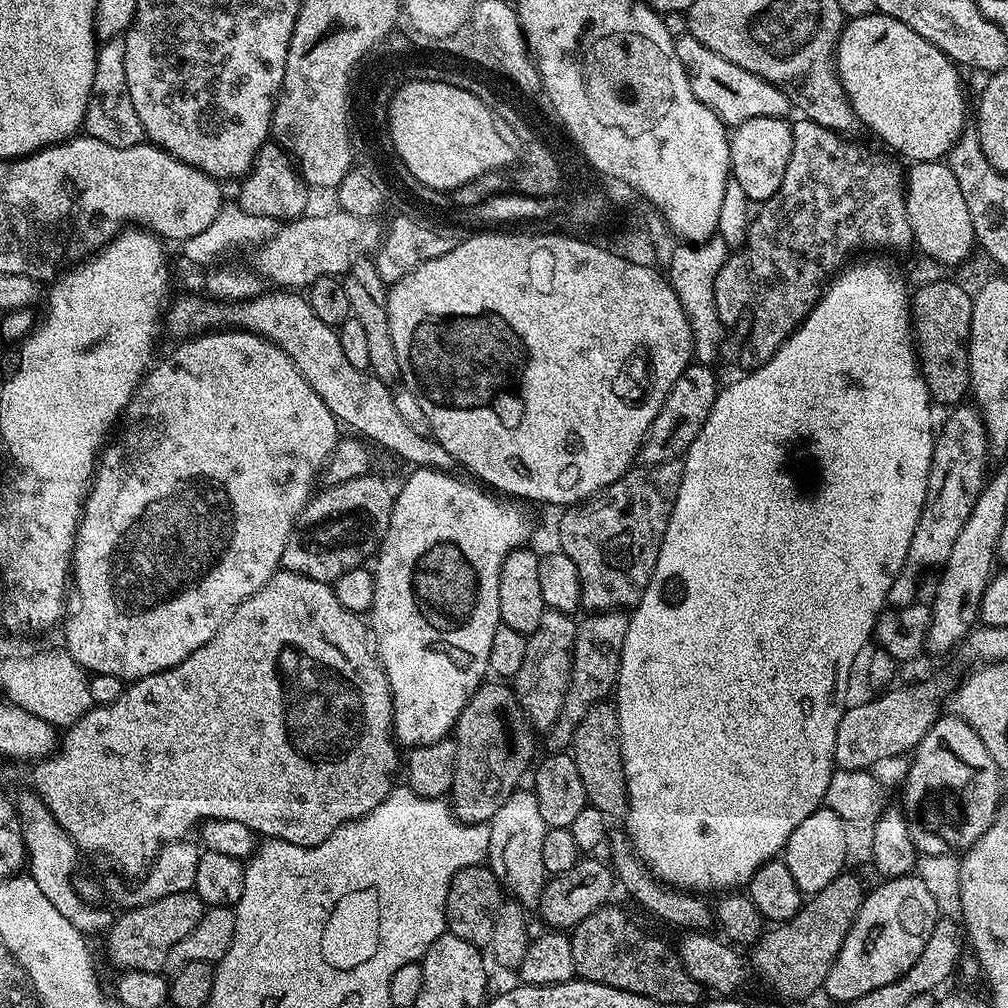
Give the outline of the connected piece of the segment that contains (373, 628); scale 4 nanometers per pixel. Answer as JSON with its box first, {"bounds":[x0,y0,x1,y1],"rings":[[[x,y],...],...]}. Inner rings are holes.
{"bounds":[370,468,532,750],"rings":[[[416,468],[409,472],[412,473],[409,474],[408,481],[401,486],[400,492],[398,488],[395,493],[390,514],[390,527],[384,539],[380,541],[378,555],[374,560],[374,602],[370,613],[370,632],[374,637],[374,647],[376,655],[380,658],[380,665],[388,676],[388,685],[392,695],[392,730],[395,739],[403,747],[405,744],[405,749],[411,750],[417,744],[433,744],[445,739],[455,729],[456,719],[462,714],[466,702],[470,702],[472,695],[479,690],[481,684],[485,683],[489,675],[490,641],[494,639],[494,630],[501,624],[498,582],[502,574],[502,566],[513,548],[522,548],[529,543],[528,539],[532,536],[532,524],[528,521],[527,514],[520,509],[523,507],[519,503],[509,502],[475,483],[467,484],[466,481],[459,480],[452,472],[440,472],[437,468]]]}

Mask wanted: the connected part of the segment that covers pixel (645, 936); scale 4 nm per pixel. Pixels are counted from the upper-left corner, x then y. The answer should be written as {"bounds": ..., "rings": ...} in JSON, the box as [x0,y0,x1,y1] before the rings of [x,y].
{"bounds":[571,907,701,1006],"rings":[[[612,907],[594,910],[590,918],[582,918],[582,922],[571,929],[576,976],[639,996],[648,996],[666,1006],[692,1004],[696,999],[699,1001],[701,985],[686,974],[679,951],[673,945],[671,948],[666,941],[659,940],[654,933],[647,932],[642,925],[628,920],[622,909]]]}

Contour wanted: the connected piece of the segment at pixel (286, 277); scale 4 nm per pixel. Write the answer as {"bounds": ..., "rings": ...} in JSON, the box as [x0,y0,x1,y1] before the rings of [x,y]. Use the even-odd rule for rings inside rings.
{"bounds":[251,210,382,290],"rings":[[[333,210],[333,212],[328,212],[325,216],[310,216],[311,214],[303,214],[296,219],[291,219],[286,223],[283,223],[280,227],[277,227],[276,233],[271,236],[271,238],[263,244],[263,246],[257,247],[255,249],[256,257],[253,258],[251,267],[254,269],[257,276],[263,278],[265,281],[271,282],[273,280],[273,285],[279,286],[284,290],[304,290],[312,285],[315,280],[322,278],[323,276],[334,276],[337,278],[343,277],[347,273],[348,269],[352,267],[352,261],[363,257],[365,254],[375,253],[376,249],[380,246],[380,241],[382,239],[382,228],[376,225],[377,221],[375,219],[363,220],[362,218],[354,218],[354,214],[346,214],[339,210]]]}

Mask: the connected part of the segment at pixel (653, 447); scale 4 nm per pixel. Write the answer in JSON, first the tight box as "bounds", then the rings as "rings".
{"bounds":[638,362,718,465],"rings":[[[693,362],[688,365],[684,375],[678,378],[678,382],[674,382],[664,403],[664,410],[654,425],[655,431],[649,435],[640,448],[638,460],[641,465],[680,460],[694,442],[694,438],[698,438],[716,401],[718,383],[716,384],[716,376],[712,371],[713,369],[707,364]]]}

